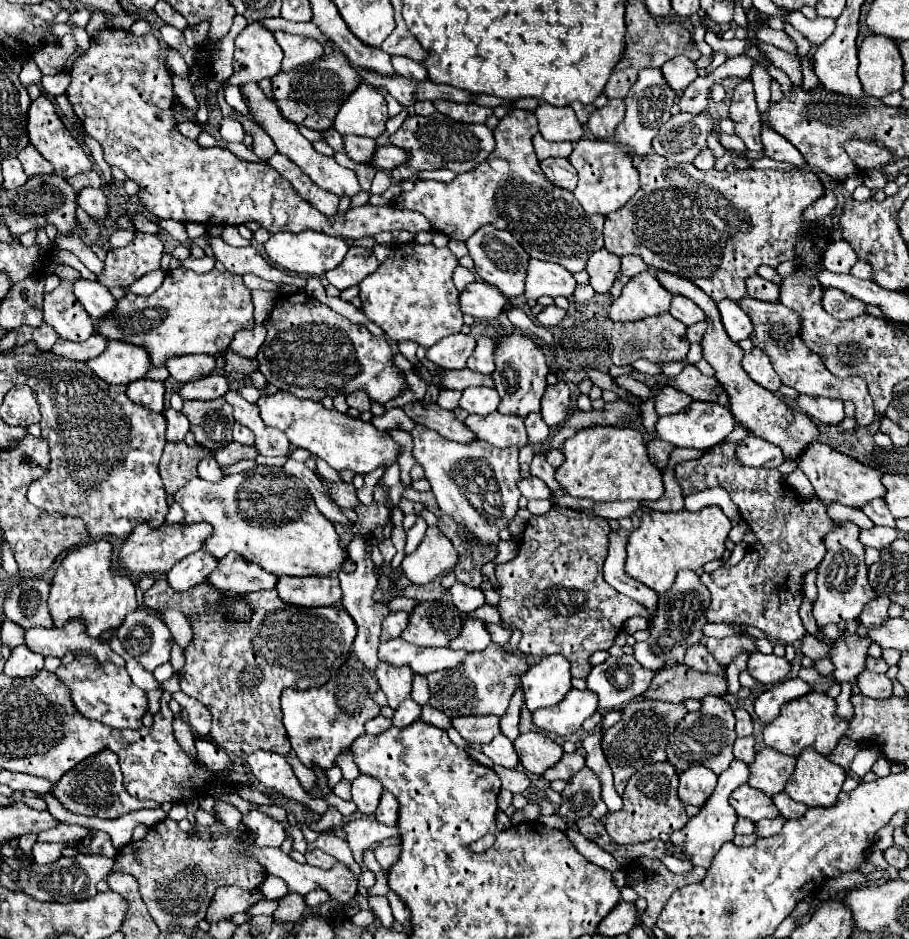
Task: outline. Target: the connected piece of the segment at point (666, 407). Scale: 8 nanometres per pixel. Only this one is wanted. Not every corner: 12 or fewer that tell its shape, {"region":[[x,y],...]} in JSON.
{"region":[[661,388],[655,396],[659,416],[681,412],[691,404],[677,388]]}

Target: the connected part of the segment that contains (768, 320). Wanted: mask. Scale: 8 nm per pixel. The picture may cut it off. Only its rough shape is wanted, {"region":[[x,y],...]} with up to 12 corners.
{"region":[[749,296],[753,320],[785,386],[799,394],[851,400],[861,426],[873,422],[867,382],[839,378],[799,338],[801,316]]}

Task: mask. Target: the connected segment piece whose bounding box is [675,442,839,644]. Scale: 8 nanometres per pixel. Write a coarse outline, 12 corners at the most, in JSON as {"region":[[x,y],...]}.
{"region":[[735,444],[677,464],[683,496],[723,486],[761,542],[701,576],[707,622],[807,634],[803,576],[839,528]]}

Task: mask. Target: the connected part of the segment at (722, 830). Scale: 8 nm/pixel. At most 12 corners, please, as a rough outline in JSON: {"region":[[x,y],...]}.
{"region":[[741,760],[719,774],[701,812],[669,838],[693,866],[709,868],[731,842],[737,812],[729,804],[745,784]]}

